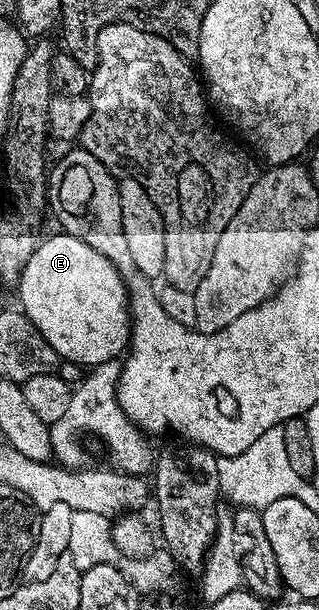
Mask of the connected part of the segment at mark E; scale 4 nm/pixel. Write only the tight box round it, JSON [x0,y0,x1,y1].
[17,232,131,368]

